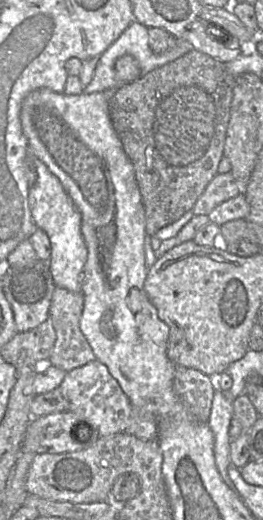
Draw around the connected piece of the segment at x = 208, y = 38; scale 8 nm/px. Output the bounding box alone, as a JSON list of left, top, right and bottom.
[183,19,242,62]

